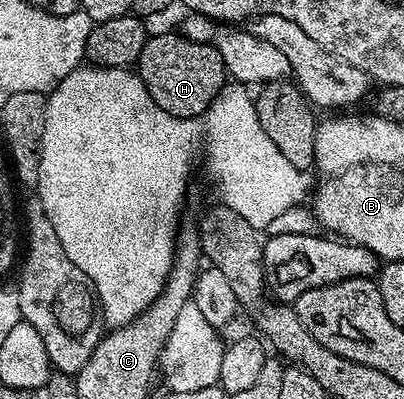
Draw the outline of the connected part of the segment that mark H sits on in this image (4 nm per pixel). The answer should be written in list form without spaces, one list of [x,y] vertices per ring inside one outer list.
[[[178,31],[147,36],[136,72],[148,95],[152,95],[154,102],[173,117],[202,117],[228,83],[220,51],[211,45],[196,43]]]

